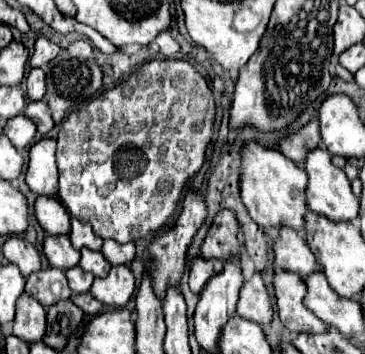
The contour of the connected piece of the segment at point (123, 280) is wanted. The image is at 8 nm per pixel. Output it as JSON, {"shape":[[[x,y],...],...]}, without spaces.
{"shape":[[[124,264],[112,266],[108,276],[96,278],[90,288],[90,294],[94,298],[98,298],[102,304],[114,306],[114,308],[126,306],[132,292],[134,292],[134,274]]]}

